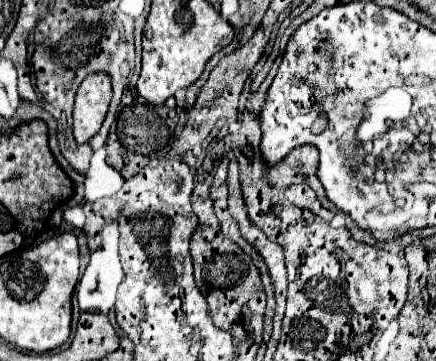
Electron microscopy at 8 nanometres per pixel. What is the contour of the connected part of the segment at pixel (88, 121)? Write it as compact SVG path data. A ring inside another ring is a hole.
M92 73L82 81L74 103L74 139L78 145L90 141L98 133L110 99L112 87L106 73Z

